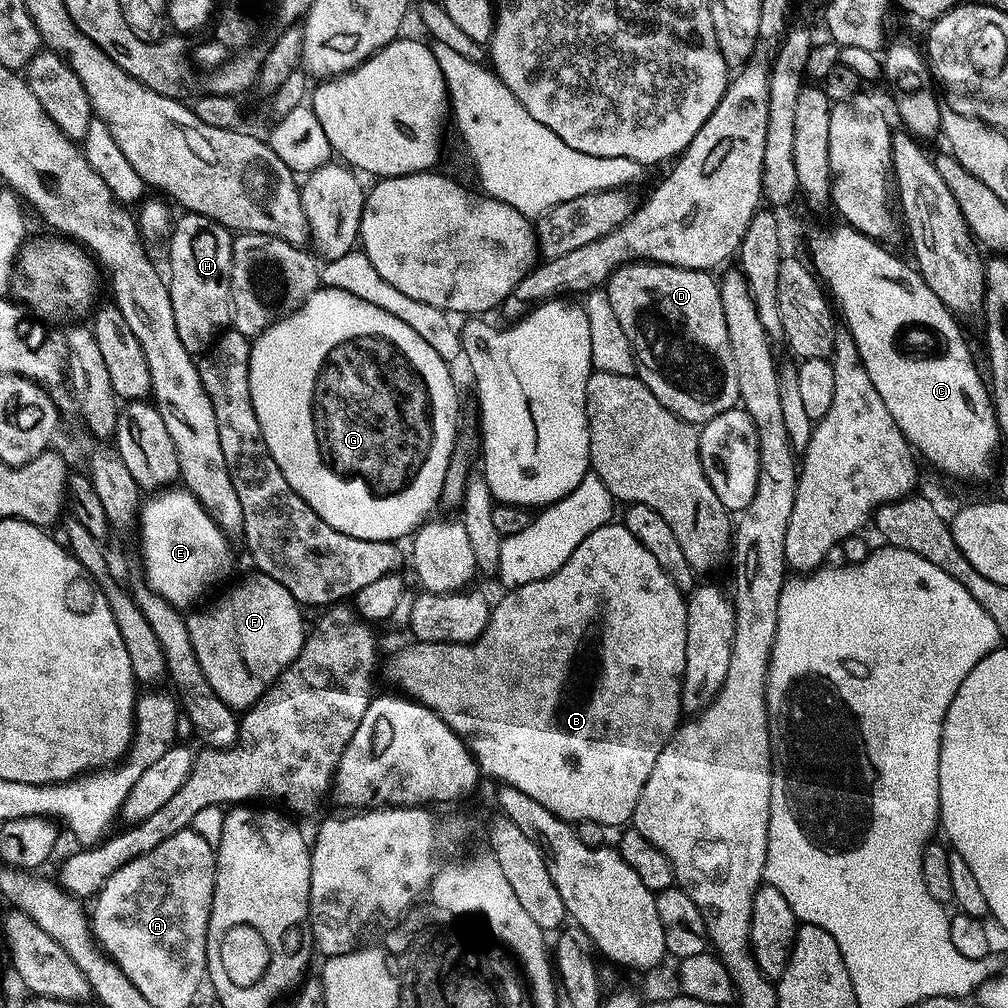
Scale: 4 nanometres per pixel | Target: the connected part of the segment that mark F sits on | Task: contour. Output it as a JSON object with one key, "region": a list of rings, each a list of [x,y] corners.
{"region":[[[255,574],[228,592],[213,608],[187,617],[189,636],[208,683],[233,710],[247,710],[302,654],[305,609],[274,578]]]}

